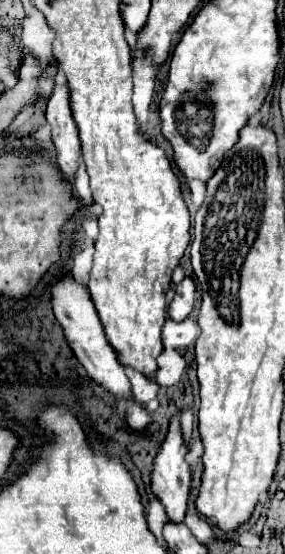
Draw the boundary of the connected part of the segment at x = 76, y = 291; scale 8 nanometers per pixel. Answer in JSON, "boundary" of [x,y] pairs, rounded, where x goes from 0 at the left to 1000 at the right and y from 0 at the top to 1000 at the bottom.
{"boundary":[[[235,496],[235,500],[221,500],[214,507],[200,507],[186,514],[179,529],[186,529],[186,536],[179,536],[186,565],[193,565],[200,579],[214,583],[221,597],[228,597],[228,612],[235,612],[249,634],[263,637],[263,644],[298,662],[312,684],[333,695],[368,699],[404,720],[432,720],[439,724],[439,760],[453,764],[453,771],[474,774],[474,778],[509,778],[523,771],[523,764],[530,764],[530,749],[523,749],[523,742],[509,738],[502,727],[474,724],[467,706],[460,706],[460,691],[453,691],[453,684],[439,677],[439,666],[425,662],[425,655],[411,652],[404,634],[389,630],[389,623],[368,612],[361,587],[354,587],[354,579],[340,572],[340,561],[333,561],[326,547],[319,547],[312,525],[284,511],[270,511],[249,496]]]}

